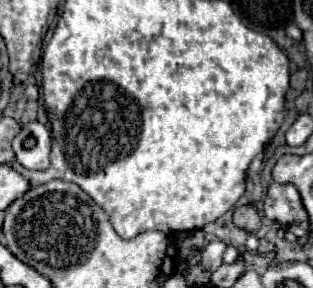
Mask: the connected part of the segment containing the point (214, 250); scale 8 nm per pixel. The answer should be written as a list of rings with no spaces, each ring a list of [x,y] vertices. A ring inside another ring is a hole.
[[[214,240],[214,242],[210,242],[210,244],[202,250],[202,260],[200,260],[200,262],[202,262],[210,272],[214,272],[214,270],[222,264],[224,250],[226,250],[226,244],[220,242],[220,240]]]

